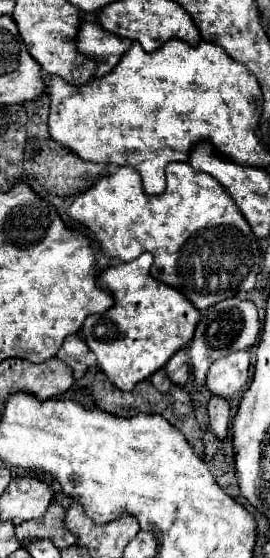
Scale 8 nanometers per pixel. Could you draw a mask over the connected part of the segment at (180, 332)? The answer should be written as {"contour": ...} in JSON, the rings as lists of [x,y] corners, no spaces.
{"contour":[[[142,253],[132,263],[108,267],[96,275],[100,289],[108,289],[114,305],[106,313],[88,315],[82,325],[82,335],[90,351],[96,355],[100,369],[108,381],[122,391],[132,391],[136,383],[148,379],[156,369],[184,347],[192,337],[200,311],[174,287],[156,281],[150,275],[152,255]]]}

